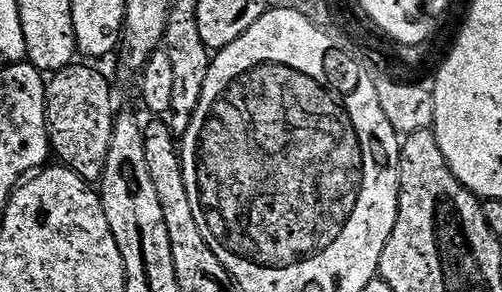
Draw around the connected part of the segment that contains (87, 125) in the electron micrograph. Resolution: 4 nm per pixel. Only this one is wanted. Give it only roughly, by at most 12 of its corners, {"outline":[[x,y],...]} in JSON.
{"outline":[[71,65],[49,80],[53,154],[98,181],[116,118],[111,80]]}

